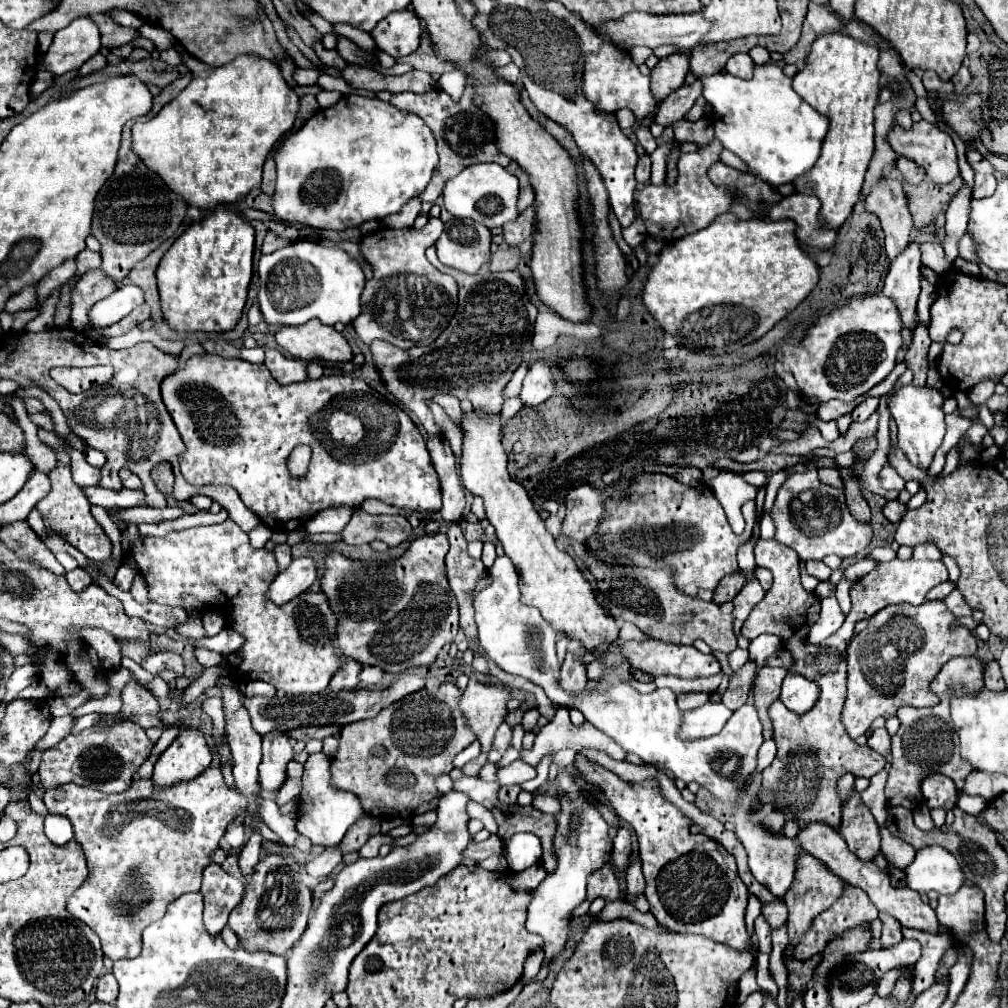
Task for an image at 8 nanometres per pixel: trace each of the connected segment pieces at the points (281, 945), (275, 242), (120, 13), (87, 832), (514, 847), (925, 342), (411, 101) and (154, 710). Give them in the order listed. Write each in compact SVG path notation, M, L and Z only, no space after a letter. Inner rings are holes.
M271 853L259 859L253 873L245 877L239 869L239 857L229 855L221 867L227 873L233 873L237 879L245 881L245 891L241 903L231 911L229 929L239 937L245 951L267 951L271 955L285 955L307 929L307 917L313 905L313 893L305 883L299 883L299 873L291 871L283 855ZM273 891L273 897L271 897ZM289 927L289 933L277 933Z
M267 231L261 251L263 251L263 253L273 253L273 251L277 251L277 249L285 247L287 243L291 243L291 239L283 239L283 237L277 237L273 231Z
M113 9L110 13L113 19L124 27L139 29L144 24L144 21L140 17L137 17L134 13L129 13L129 11Z
M223 735L223 745L217 747L221 765L209 767L189 783L179 783L167 789L155 789L151 779L137 779L123 793L101 793L91 791L87 787L79 787L75 783L65 783L61 787L45 791L45 805L51 813L65 815L73 829L75 839L81 843L89 877L69 899L69 911L83 923L87 923L99 937L103 945L105 957L111 961L133 959L141 951L141 931L147 923L165 915L167 905L179 899L185 893L197 893L201 887L201 873L211 863L213 853L219 849L219 839L223 837L227 825L245 809L247 799L241 797L235 789L231 789L223 779L223 763L233 767L231 751L227 745L227 735ZM145 809L155 809L155 815L147 815Z
M517 833L505 845L505 857L511 871L523 871L541 859L541 841L533 833Z
M917 325L913 331L913 343L905 355L907 369L913 371L913 385L923 387L927 379L927 351L929 351L931 339L927 333L927 327Z
M469 85L461 97L459 103L451 101L451 97L445 91L439 89L431 89L423 95L417 93L395 93L391 97L391 103L403 111L413 111L417 115L421 115L421 119L431 127L435 139L437 139L437 153L439 153L439 165L433 171L433 177L429 181L429 185L425 187L421 201L429 201L433 203L441 193L443 187L449 179L453 179L459 171L463 171L463 167L477 163L477 161L495 161L503 167L507 167L511 163L511 159L507 159L503 153L499 153L499 149L495 147L495 131L493 131L493 123L487 115L483 115L483 111L479 107L473 105L473 93L475 89Z
M133 681L127 683L127 687L121 693L121 699L123 699L123 709L121 709L123 715L143 715L143 713L159 715L157 699L143 687L137 687Z

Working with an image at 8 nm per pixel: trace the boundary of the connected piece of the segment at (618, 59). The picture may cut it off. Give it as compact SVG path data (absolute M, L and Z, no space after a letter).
M605 43L597 53L587 53L585 57L585 69L583 69L583 95L587 101L591 101L599 111L615 113L621 107L629 107L639 121L643 121L647 115L655 109L655 99L649 89L651 77L641 75L637 65L631 61L631 55L623 49L619 49L613 43Z

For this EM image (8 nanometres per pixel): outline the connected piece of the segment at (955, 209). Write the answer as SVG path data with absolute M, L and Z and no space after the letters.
M963 183L963 187L955 193L947 207L947 221L945 221L945 241L943 241L943 251L945 259L953 263L959 257L959 239L967 231L967 221L971 213L971 189L969 185Z

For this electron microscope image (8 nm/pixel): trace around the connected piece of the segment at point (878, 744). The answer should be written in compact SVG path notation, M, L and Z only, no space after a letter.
M881 727L881 729L875 729L875 731L871 733L871 737L867 739L867 743L869 743L875 751L879 751L881 755L887 755L887 753L889 753L889 745L891 745L891 737L889 737L889 733L885 731L885 727Z

